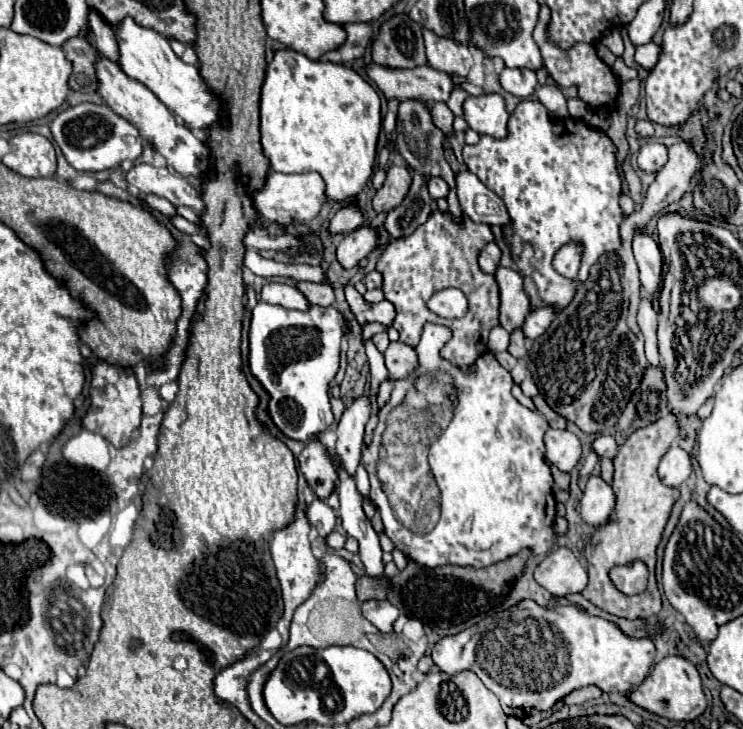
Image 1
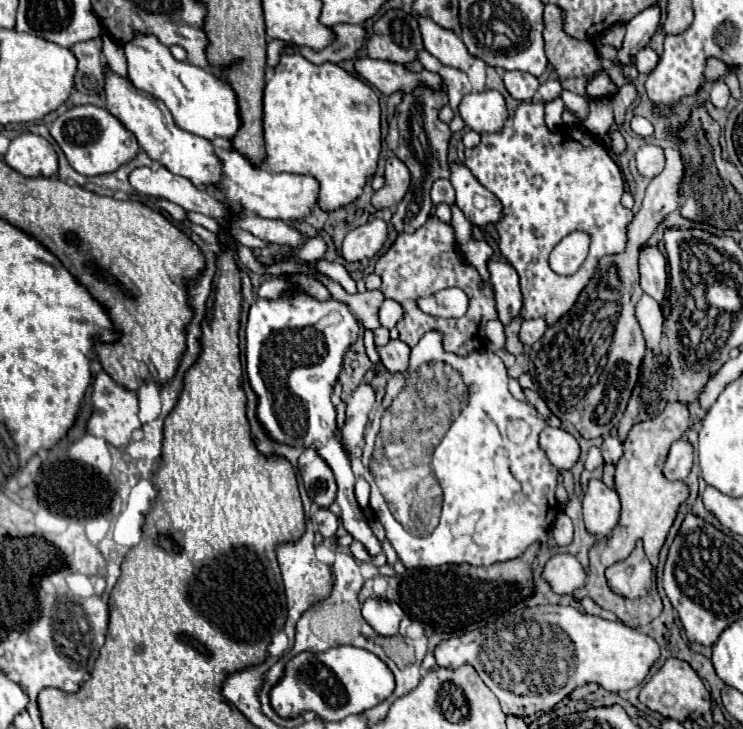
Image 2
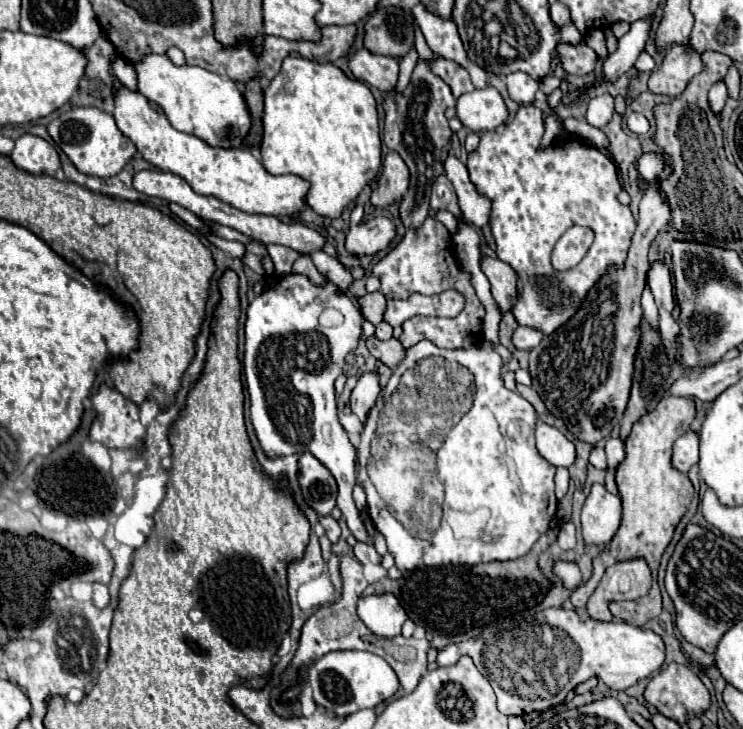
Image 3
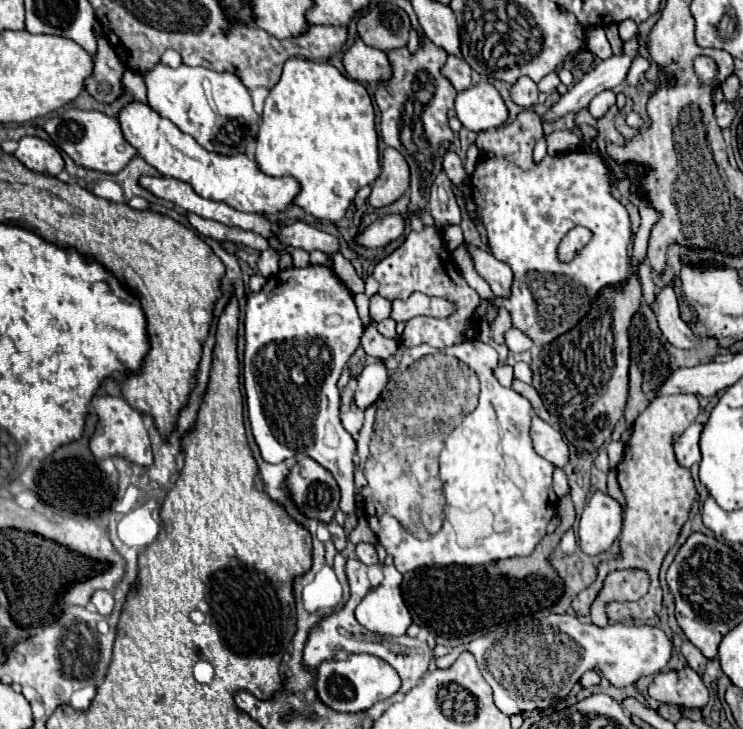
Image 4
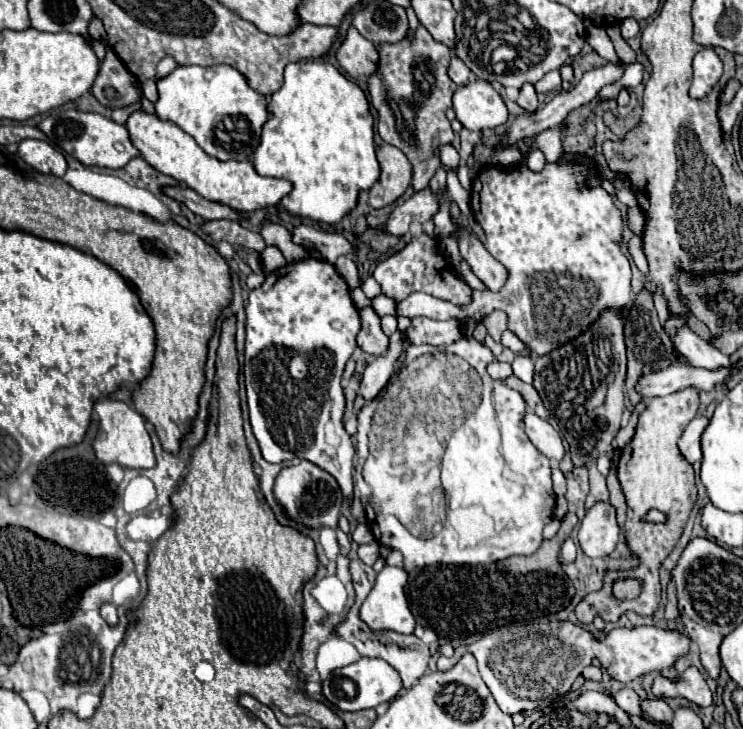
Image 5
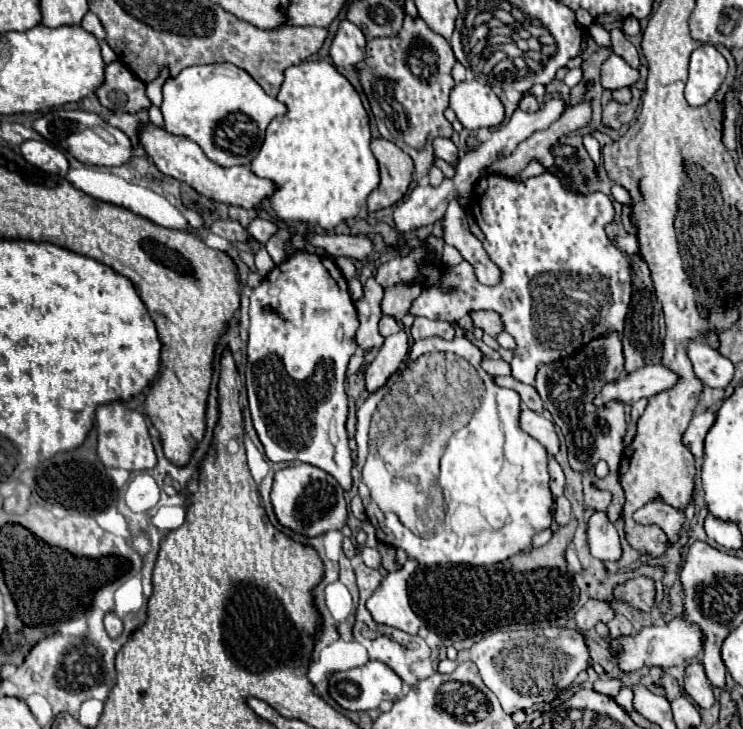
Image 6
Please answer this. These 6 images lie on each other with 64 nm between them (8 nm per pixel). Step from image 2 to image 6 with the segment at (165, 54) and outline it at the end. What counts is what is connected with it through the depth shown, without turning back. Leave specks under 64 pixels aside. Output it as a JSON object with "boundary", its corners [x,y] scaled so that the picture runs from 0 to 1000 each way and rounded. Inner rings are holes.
{"boundary":[[[283,88],[283,91],[256,91],[248,93],[237,107],[221,112],[221,140],[218,156],[223,167],[223,178],[234,187],[248,187],[264,195],[275,211],[299,230],[310,228],[336,228],[342,214],[350,209],[355,195],[358,173],[377,156],[385,156],[385,143],[374,140],[371,134],[361,132],[353,118],[326,93],[315,88]]]}

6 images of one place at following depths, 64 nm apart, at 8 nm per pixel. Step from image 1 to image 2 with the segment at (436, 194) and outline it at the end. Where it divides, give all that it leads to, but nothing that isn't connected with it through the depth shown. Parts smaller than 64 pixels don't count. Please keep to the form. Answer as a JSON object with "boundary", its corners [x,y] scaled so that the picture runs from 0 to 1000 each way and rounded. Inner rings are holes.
{"boundary":[[[587,247],[584,255],[581,255],[581,280],[590,283],[590,280],[603,280],[608,283],[611,280],[611,258],[606,252],[606,247]]]}

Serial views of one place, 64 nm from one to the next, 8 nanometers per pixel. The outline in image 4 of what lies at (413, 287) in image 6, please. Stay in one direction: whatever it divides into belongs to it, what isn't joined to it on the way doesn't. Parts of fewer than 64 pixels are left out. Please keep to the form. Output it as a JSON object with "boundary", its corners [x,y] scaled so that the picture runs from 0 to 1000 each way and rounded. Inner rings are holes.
{"boundary":[[[511,403],[501,406],[501,412],[498,412],[498,436],[503,442],[511,442],[511,439],[522,436],[525,428],[528,428],[528,414],[525,412],[514,409]]]}

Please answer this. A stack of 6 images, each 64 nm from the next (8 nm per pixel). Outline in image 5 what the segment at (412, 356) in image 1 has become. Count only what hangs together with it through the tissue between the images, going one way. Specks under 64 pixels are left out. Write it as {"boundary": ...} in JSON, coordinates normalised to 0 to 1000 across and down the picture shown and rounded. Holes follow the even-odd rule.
{"boundary":[[[493,420],[485,425],[485,436],[487,436],[487,450],[479,461],[482,475],[501,488],[517,486],[517,477],[522,477],[522,461],[517,461],[517,455],[511,453],[511,433],[501,420]]]}

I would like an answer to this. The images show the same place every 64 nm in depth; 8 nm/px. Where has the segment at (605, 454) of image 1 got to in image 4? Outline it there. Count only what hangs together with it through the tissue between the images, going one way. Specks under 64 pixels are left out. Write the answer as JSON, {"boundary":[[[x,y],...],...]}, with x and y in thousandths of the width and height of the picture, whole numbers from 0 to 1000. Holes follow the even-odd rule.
{"boundary":[[[818,606],[818,612],[816,612],[816,620],[818,620],[818,626],[821,626],[821,642],[829,642],[832,639],[832,634],[837,631],[837,620],[840,620],[840,609],[837,606]]]}

